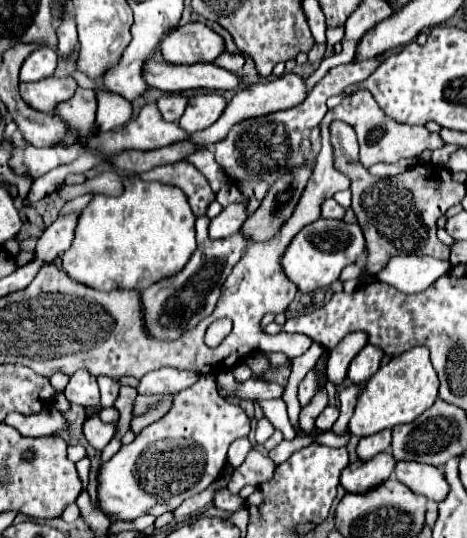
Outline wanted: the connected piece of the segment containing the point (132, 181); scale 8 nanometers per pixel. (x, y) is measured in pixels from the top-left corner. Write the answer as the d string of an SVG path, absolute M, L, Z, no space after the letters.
M122 174L124 192L120 196L94 194L90 204L80 212L76 224L76 236L72 246L62 254L62 270L76 282L84 282L96 290L114 290L114 288L138 288L144 290L156 280L176 274L184 268L192 252L196 250L194 220L188 200L180 188L166 186L160 182L144 182L136 174Z

